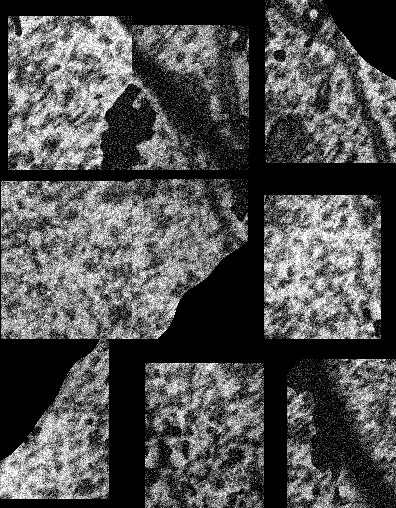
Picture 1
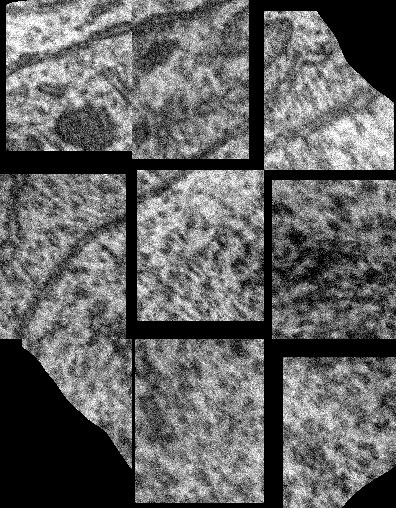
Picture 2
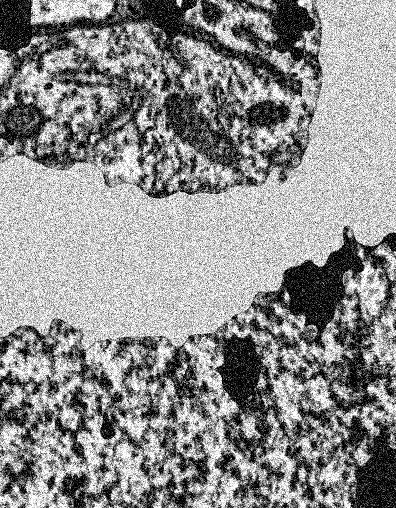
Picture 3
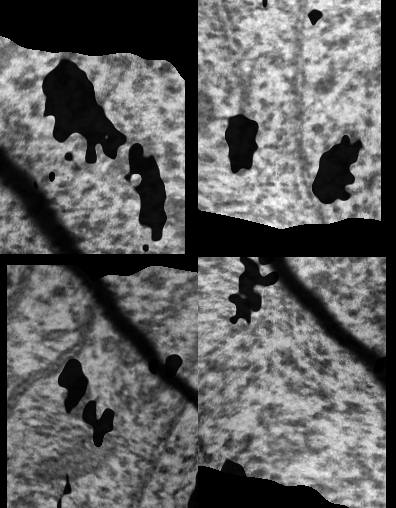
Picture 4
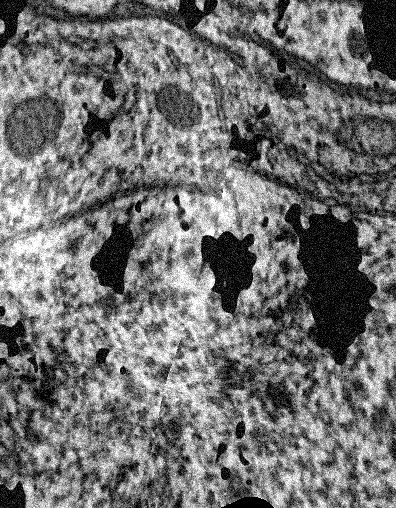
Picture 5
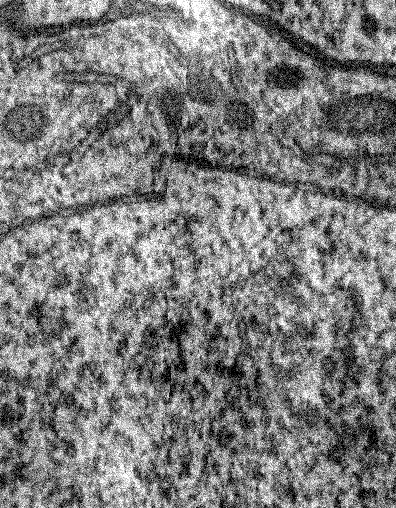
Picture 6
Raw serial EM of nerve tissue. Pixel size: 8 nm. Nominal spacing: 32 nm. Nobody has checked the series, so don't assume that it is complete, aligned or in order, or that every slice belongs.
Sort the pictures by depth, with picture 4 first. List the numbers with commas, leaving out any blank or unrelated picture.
4, 3, 6, 1, 2, 5

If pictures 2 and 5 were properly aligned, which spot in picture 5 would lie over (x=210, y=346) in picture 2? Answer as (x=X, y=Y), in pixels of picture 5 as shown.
(x=136, y=360)

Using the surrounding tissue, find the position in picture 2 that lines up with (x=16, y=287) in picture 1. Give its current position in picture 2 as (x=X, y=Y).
(x=225, y=452)

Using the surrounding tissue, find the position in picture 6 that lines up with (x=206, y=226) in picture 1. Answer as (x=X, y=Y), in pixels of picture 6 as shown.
(x=390, y=226)

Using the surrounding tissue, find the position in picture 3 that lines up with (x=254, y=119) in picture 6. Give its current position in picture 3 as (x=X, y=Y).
(x=237, y=154)

